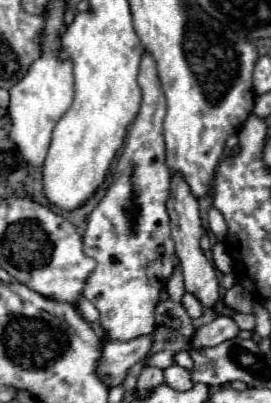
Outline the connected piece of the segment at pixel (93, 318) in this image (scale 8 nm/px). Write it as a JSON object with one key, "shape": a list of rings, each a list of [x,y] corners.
{"shape":[[[84,297],[78,299],[78,311],[80,311],[80,315],[86,321],[90,321],[90,323],[96,323],[98,321],[98,309],[96,307],[86,307],[86,299]]]}

